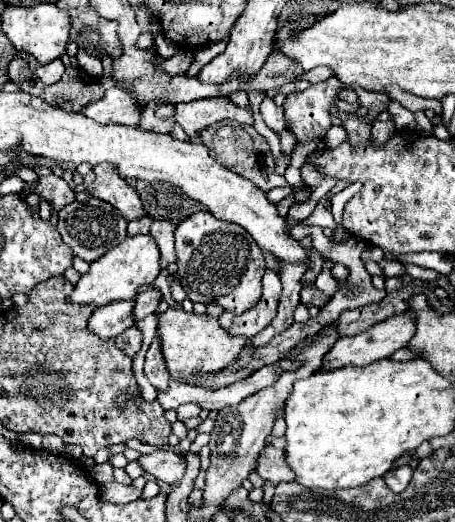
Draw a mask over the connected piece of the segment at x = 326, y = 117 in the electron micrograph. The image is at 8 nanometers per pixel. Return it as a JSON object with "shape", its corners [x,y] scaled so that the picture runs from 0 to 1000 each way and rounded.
{"shape":[[[723,148],[719,155],[692,159],[670,174],[631,182],[622,197],[626,224],[635,232],[631,251],[648,259],[653,274],[714,266],[714,255],[732,239],[723,213],[745,193],[749,170],[754,159]]]}

